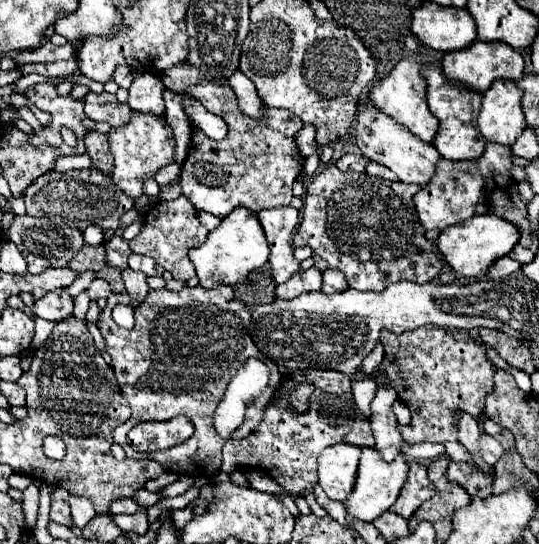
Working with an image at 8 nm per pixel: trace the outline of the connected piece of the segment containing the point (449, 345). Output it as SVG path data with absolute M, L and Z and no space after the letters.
M432 325L402 335L382 329L380 343L386 349L380 373L388 375L388 385L396 389L398 397L412 413L410 425L402 431L406 443L456 441L458 429L450 417L452 411L462 409L472 417L478 417L484 411L484 399L494 389L492 377L496 367L486 359L480 345L456 341L444 329L432 329Z

